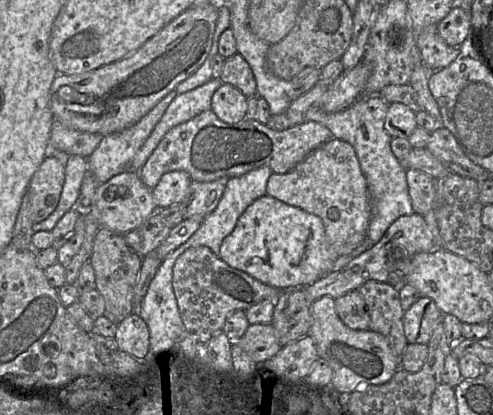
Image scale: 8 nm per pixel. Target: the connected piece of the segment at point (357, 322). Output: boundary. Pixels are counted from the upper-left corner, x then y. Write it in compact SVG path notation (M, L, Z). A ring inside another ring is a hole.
M358 290L335 299L335 309L342 322L353 330L370 330L370 315L366 302Z

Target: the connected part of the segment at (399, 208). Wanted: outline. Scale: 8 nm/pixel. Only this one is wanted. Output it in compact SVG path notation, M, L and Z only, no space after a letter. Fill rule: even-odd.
M380 95L361 96L346 109L327 113L321 108L304 113L304 121L315 121L326 126L332 138L344 140L355 149L371 198L372 215L366 240L351 254L354 258L374 246L390 225L399 217L414 213L409 196L406 169L391 150L392 137L384 128L389 103Z

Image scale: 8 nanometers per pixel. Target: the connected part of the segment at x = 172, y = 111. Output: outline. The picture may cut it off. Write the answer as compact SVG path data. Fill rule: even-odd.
M212 78L193 90L177 94L135 155L131 162L131 170L139 172L161 139L171 128L211 109L212 96L221 85L222 82L219 78Z

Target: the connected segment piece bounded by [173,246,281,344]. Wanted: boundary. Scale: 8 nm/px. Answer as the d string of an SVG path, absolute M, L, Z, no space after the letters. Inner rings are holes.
M208 247L187 249L175 262L173 290L185 329L208 344L211 338L222 331L226 319L237 310L248 308L264 300L275 300L281 290L268 286L247 273L230 267Z

